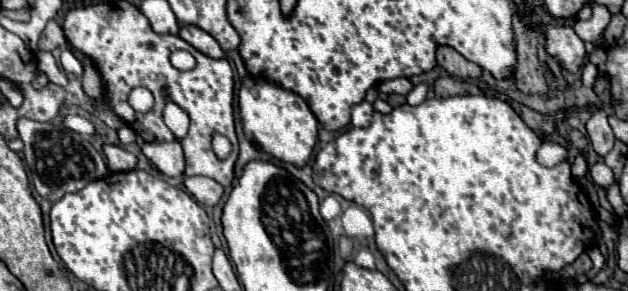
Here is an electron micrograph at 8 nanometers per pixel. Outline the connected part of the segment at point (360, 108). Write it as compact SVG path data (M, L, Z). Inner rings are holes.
M362 101L352 107L352 125L354 127L368 127L372 117L374 117L374 109L368 101Z

